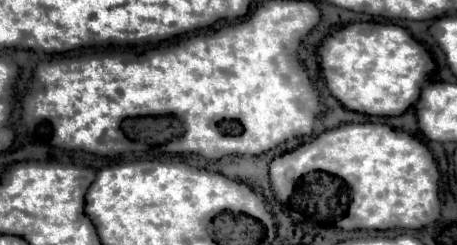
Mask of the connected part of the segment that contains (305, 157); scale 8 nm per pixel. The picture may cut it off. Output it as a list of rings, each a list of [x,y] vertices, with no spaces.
[[[348,123],[322,133],[312,143],[272,161],[270,181],[276,199],[288,201],[290,185],[294,189],[304,175],[314,171],[340,177],[350,187],[352,199],[346,213],[334,219],[338,229],[422,229],[440,217],[438,165],[430,149],[406,131],[382,123]]]

